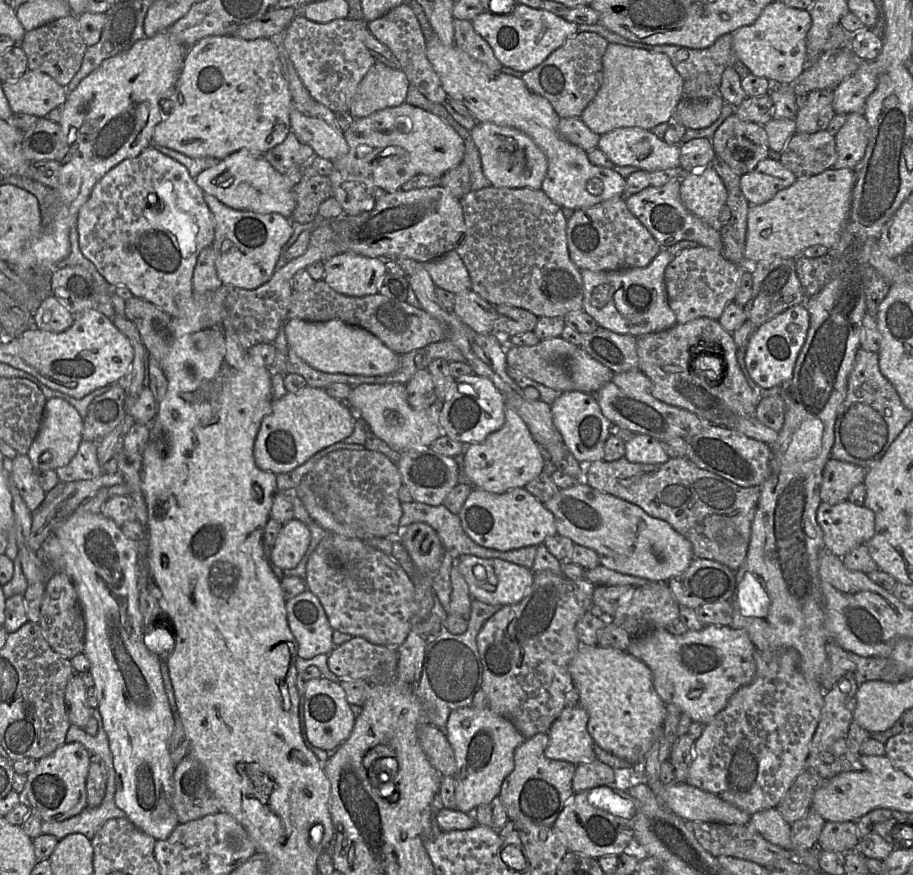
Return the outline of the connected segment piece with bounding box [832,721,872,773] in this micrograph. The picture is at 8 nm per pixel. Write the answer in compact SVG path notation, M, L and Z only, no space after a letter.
M851 722L847 737L836 741L832 749L833 755L840 762L839 773L864 769L859 760L860 747L864 741L871 737L870 732L860 727L856 722Z

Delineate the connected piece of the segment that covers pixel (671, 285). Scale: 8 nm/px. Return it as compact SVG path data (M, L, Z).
M704 246L681 250L664 273L668 305L677 323L685 324L700 317L718 320L725 307L734 301L744 269L727 260L721 252Z

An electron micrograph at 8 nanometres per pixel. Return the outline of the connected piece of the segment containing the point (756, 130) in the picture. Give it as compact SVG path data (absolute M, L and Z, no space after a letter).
M735 112L716 129L711 140L715 155L738 174L751 171L760 160L768 157L769 147L764 125L741 120Z

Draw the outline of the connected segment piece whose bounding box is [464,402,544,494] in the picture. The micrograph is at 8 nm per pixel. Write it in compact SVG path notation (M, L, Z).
M506 402L505 421L497 431L480 443L466 445L464 469L474 488L503 494L511 489L524 488L543 473L544 453L533 439L519 414Z

